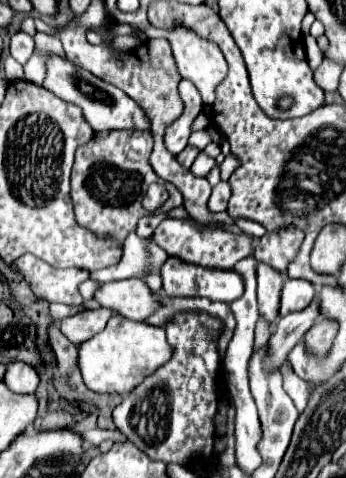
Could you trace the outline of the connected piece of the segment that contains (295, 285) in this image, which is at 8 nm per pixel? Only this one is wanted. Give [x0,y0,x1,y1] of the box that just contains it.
[280,279,316,317]

